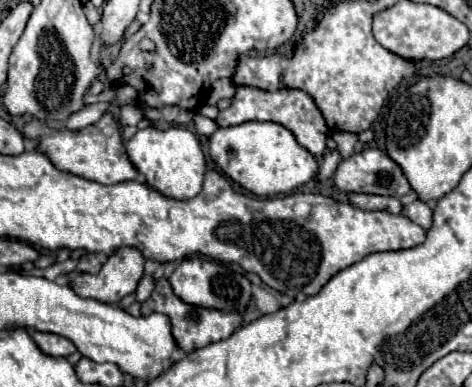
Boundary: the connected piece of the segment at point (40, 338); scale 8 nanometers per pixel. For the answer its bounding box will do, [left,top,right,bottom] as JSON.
[28,331,76,357]

